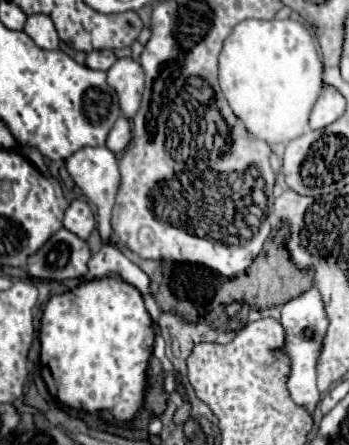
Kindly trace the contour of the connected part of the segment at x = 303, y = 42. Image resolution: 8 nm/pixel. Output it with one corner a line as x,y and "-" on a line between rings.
242,20
224,40
218,76
224,98
246,130
268,144
286,144
308,130
310,110
322,90
322,62
316,52
316,38
308,26
294,20

